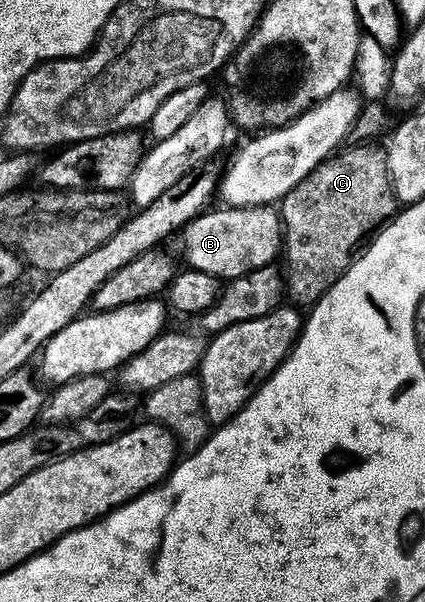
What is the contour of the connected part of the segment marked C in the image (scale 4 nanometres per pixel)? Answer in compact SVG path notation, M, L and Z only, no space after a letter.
M368 141L335 151L281 200L281 267L285 272L286 294L290 298L292 295L296 304L311 305L320 299L347 272L365 241L396 214L397 200L387 168L387 152L374 145Z

